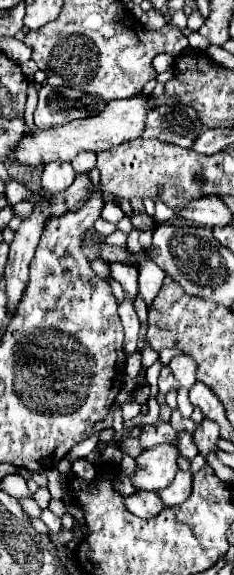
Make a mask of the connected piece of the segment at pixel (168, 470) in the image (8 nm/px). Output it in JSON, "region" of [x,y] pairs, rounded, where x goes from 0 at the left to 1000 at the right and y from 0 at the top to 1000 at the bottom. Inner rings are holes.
{"region":[[[667,774],[581,798],[564,843],[581,854],[684,854],[744,833],[761,809],[761,781],[744,774]]]}

